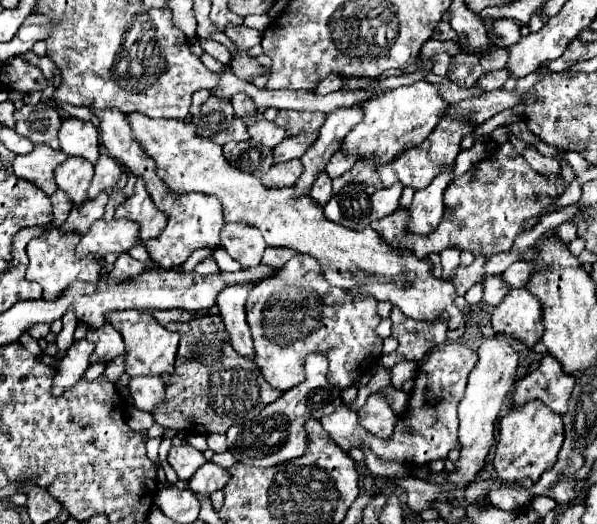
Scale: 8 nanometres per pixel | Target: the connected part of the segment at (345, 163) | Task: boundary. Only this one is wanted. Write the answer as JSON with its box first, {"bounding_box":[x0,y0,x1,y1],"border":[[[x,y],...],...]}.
{"bounding_box":[326,151,358,179],"border":[[[336,151],[336,155],[332,155],[332,159],[326,165],[326,173],[330,175],[330,179],[340,177],[342,173],[346,173],[358,159],[354,155],[346,155],[344,151]]]}

